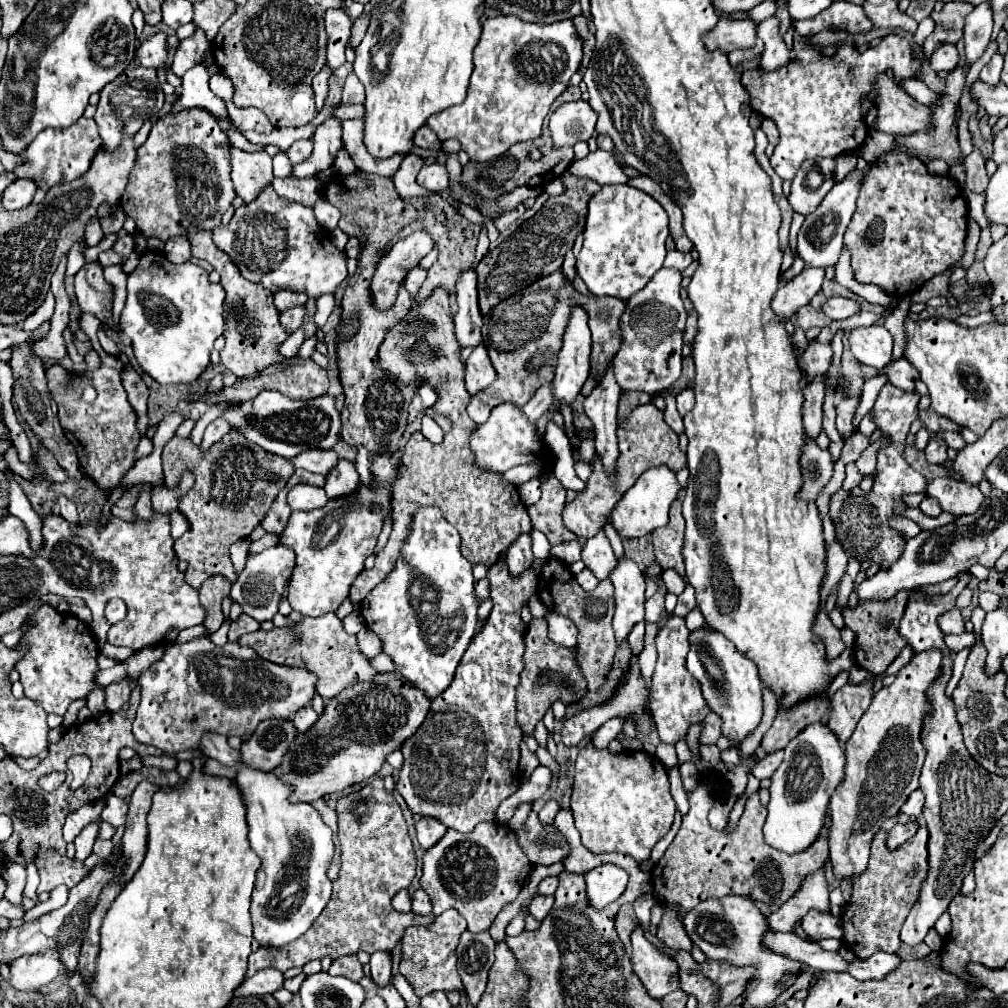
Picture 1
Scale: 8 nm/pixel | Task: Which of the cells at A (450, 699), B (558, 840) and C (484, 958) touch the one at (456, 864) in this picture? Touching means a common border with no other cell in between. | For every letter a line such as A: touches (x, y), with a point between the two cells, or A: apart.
A: touches (472, 829)
B: touches (521, 849)
C: touches (478, 931)

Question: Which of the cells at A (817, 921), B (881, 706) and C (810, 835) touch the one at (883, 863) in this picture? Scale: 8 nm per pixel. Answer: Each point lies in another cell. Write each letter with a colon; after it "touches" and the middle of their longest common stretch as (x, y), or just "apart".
A: touches (841, 927)
B: touches (868, 857)
C: apart

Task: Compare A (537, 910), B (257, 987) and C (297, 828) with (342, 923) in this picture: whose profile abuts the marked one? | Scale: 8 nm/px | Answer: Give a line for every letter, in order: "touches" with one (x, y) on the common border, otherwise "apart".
A: apart
B: touches (265, 968)
C: touches (309, 928)

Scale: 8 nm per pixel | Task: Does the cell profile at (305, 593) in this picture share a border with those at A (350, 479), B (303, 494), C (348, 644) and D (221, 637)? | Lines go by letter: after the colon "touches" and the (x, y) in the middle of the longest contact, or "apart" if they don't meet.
A: touches (348, 495)
B: touches (312, 509)
C: touches (320, 615)
D: apart

